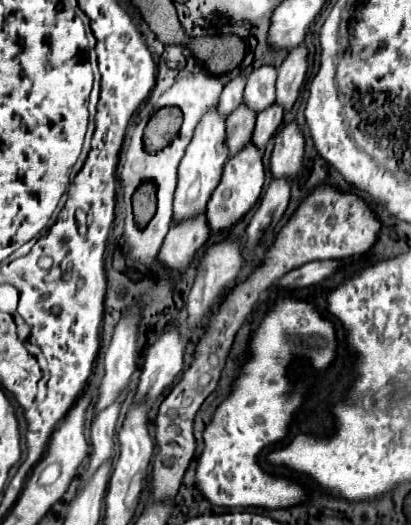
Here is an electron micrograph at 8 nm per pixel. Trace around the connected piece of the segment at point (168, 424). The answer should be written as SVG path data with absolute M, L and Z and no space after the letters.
M321 184L313 190L311 196L307 196L301 206L295 210L291 220L283 226L283 230L277 234L273 246L267 250L267 256L263 264L239 286L231 290L231 294L223 300L217 314L211 316L209 326L199 340L195 358L191 368L183 374L181 382L169 392L169 396L163 400L157 416L157 444L159 452L153 462L153 498L163 500L167 496L175 496L181 478L195 454L195 438L193 438L193 418L203 404L203 400L217 388L219 374L225 366L225 360L229 356L233 338L241 324L245 322L247 312L253 310L255 302L261 300L261 296L289 270L299 268L313 260L339 260L349 256L359 256L367 252L373 242L377 240L381 224L375 218L375 214L367 208L367 204L355 196L355 194L343 194L337 192L333 186Z

